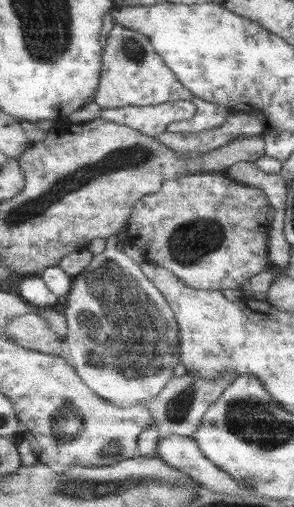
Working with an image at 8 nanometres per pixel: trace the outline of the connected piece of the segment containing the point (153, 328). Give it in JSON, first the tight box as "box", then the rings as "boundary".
{"box":[63,229,181,408],"boundary":[[[124,229],[109,236],[105,249],[100,254],[95,254],[92,262],[73,277],[63,310],[68,327],[63,350],[68,363],[90,390],[102,399],[112,402],[114,406],[127,408],[146,406],[150,399],[162,393],[168,381],[174,377],[173,370],[180,362],[181,338],[179,324],[168,301],[144,274],[140,265],[116,247],[117,235],[122,232]]]}

